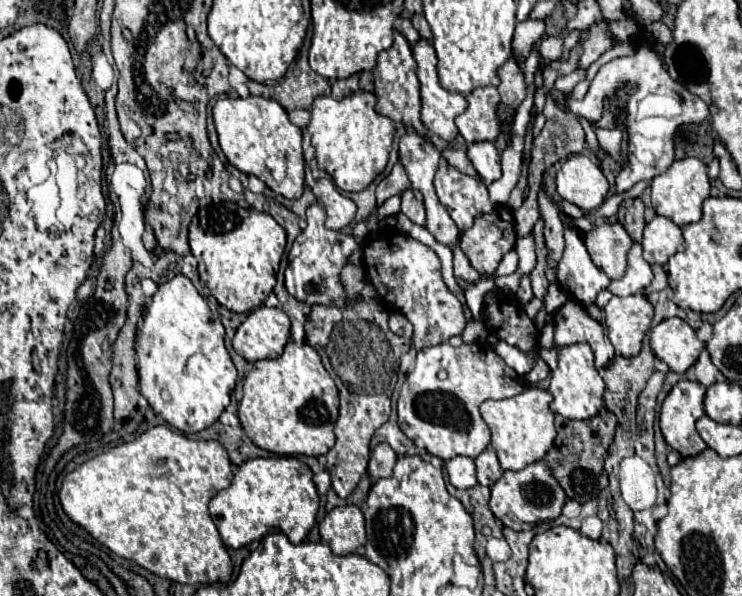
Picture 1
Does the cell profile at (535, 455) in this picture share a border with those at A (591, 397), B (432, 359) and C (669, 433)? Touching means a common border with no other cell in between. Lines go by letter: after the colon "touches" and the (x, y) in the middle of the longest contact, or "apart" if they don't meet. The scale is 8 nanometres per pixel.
A: touches (551, 402)
B: touches (494, 399)
C: apart

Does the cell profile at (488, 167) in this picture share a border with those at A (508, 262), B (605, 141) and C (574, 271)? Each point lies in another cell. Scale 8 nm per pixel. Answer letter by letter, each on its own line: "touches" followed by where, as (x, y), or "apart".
A: apart
B: apart
C: apart

